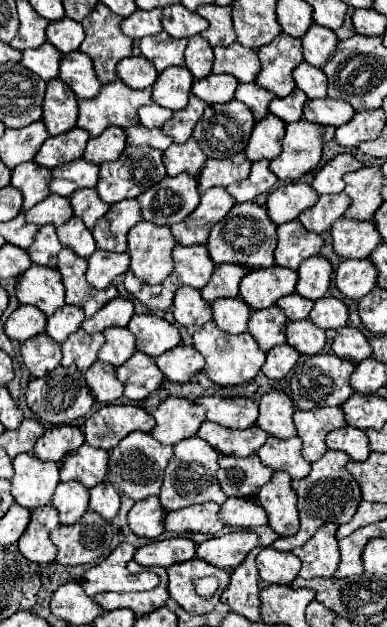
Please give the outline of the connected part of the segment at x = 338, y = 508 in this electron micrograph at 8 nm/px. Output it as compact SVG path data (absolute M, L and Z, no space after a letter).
M327 450L327 454L323 454L323 458L319 458L317 462L311 464L311 472L307 478L303 480L293 480L291 486L299 498L299 518L301 518L301 530L295 536L285 536L285 538L277 538L273 542L273 548L281 550L281 552L291 552L293 548L305 544L319 526L327 524L327 522L335 522L335 524L345 524L349 522L355 512L357 506L361 502L361 490L355 482L355 478L347 472L345 464L351 458L345 452L335 452L335 450Z

